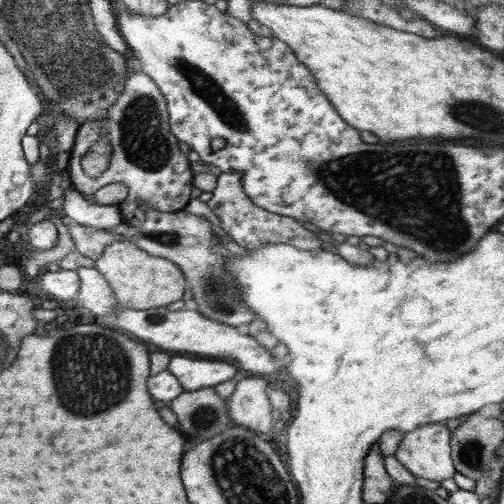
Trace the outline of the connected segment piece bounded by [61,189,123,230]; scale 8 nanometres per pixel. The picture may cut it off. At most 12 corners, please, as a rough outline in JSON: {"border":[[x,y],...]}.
{"border":[[64,190],[61,209],[82,226],[110,230],[123,222],[119,205],[92,204]]}

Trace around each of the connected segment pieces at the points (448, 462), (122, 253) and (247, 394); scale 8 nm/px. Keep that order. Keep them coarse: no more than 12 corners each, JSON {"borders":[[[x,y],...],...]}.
{"borders":[[[445,423],[404,433],[395,457],[415,477],[455,473]],[[130,241],[106,246],[94,268],[118,305],[169,307],[183,298],[176,264]],[[246,378],[226,399],[233,424],[272,432],[266,380]]]}

